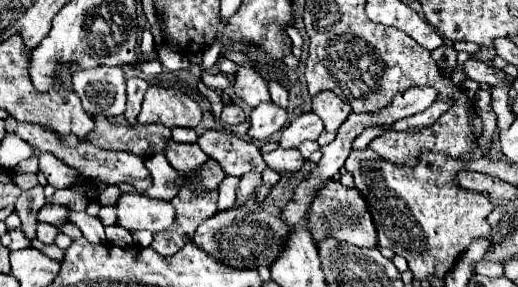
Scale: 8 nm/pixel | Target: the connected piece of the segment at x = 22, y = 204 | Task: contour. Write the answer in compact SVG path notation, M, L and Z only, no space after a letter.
M40 186L32 188L32 190L24 190L24 194L16 202L16 212L22 220L22 230L26 232L28 240L32 240L36 234L36 212L40 210L40 206L44 202L46 202L44 188L40 188Z

